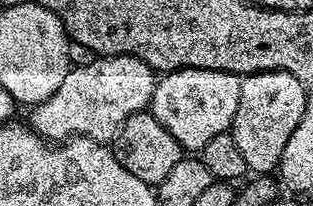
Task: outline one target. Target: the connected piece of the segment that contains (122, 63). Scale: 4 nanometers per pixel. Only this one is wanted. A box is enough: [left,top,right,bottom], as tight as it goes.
[29,54,157,144]

